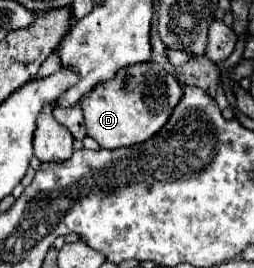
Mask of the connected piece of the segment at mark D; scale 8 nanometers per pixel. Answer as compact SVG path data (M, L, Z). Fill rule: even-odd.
M148 61L122 69L114 81L96 87L80 101L80 105L84 111L88 135L104 149L118 149L132 147L154 137L166 125L180 99L182 87L176 77L168 71L162 71L160 65Z

